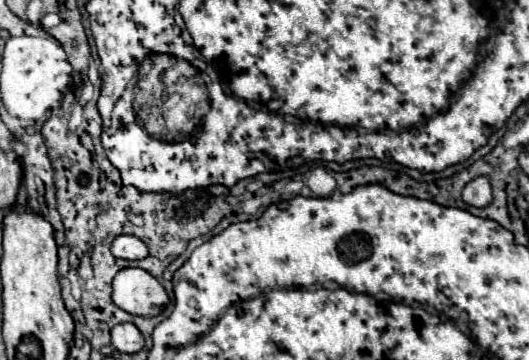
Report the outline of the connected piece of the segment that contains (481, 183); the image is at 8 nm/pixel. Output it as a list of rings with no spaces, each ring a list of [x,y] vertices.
[[[478,176],[472,182],[466,184],[464,194],[462,194],[464,202],[468,206],[476,206],[476,208],[484,208],[492,202],[492,186],[490,180],[486,176]]]

